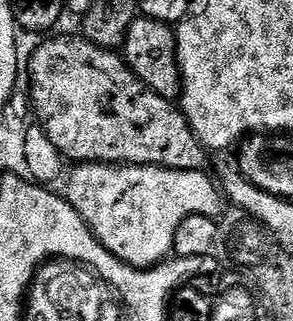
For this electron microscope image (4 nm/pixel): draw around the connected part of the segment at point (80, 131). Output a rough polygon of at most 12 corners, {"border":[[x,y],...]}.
{"border":[[118,52],[29,58],[29,105],[71,163],[207,167],[182,112]]}

